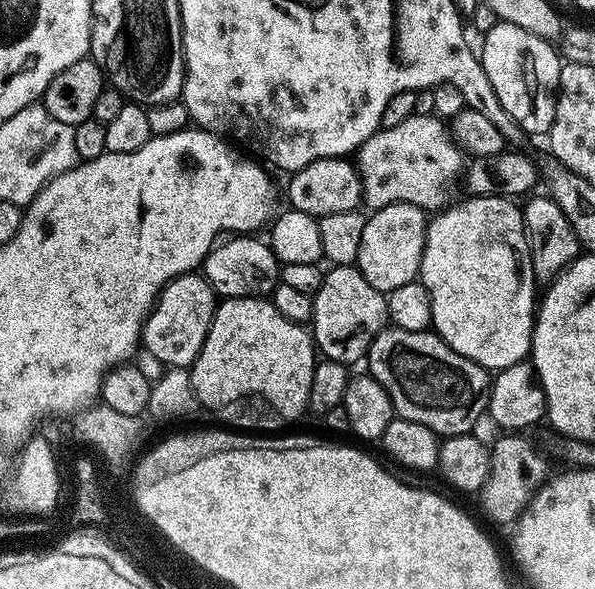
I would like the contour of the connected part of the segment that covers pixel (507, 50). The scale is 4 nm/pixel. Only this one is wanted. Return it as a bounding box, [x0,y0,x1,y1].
[482,21,562,135]

